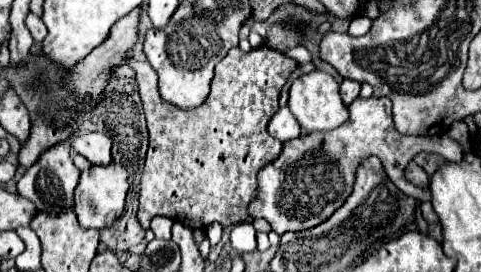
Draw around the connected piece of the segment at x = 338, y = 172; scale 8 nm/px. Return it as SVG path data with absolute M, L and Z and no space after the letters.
M357 97L349 105L349 113L349 119L333 131L307 133L283 145L283 153L259 173L261 193L249 205L251 217L267 219L277 235L283 235L285 231L305 231L323 223L341 207L341 203L345 203L353 191L357 165L369 155L381 159L385 171L391 173L391 181L401 193L421 202L431 201L429 185L417 187L403 177L405 165L421 151L435 151L449 161L463 159L459 143L447 135L421 137L397 133L391 117L391 101L387 97Z

